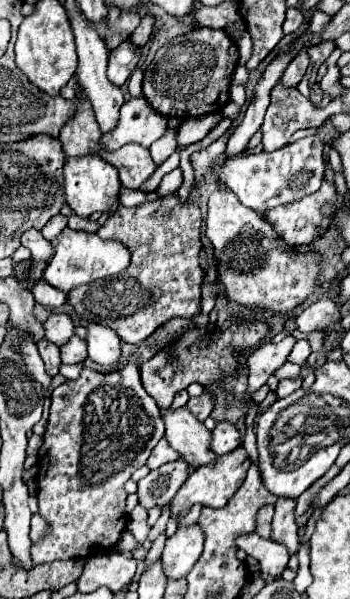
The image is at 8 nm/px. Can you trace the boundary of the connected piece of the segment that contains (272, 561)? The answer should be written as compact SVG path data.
M257 533L241 535L237 537L237 545L249 555L255 557L261 563L261 571L267 575L281 575L287 569L289 563L289 551L283 543L273 543L261 539Z

